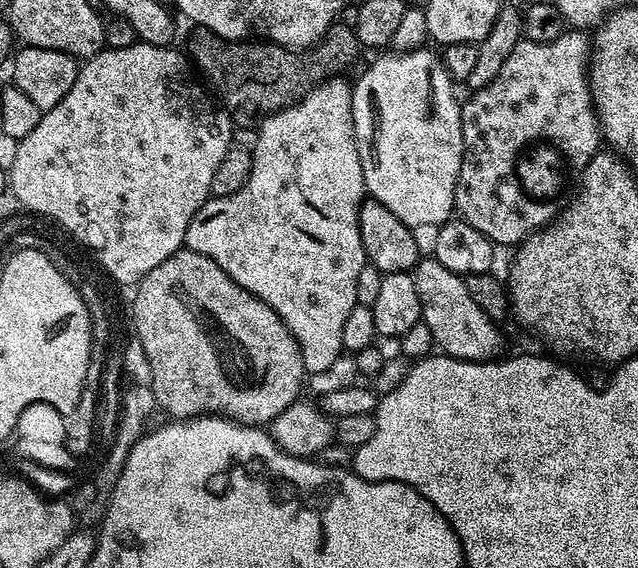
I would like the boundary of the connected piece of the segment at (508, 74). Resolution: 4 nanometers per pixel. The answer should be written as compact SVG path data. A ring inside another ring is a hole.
M566 31L548 43L518 41L512 47L512 55L504 59L500 75L461 102L462 166L454 208L461 220L488 235L495 246L517 246L531 233L547 228L560 213L542 205L540 213L536 213L536 207L520 195L512 177L512 157L522 141L544 133L568 137L574 161L591 160L600 151L600 118L588 76L592 41L582 33L585 32Z

